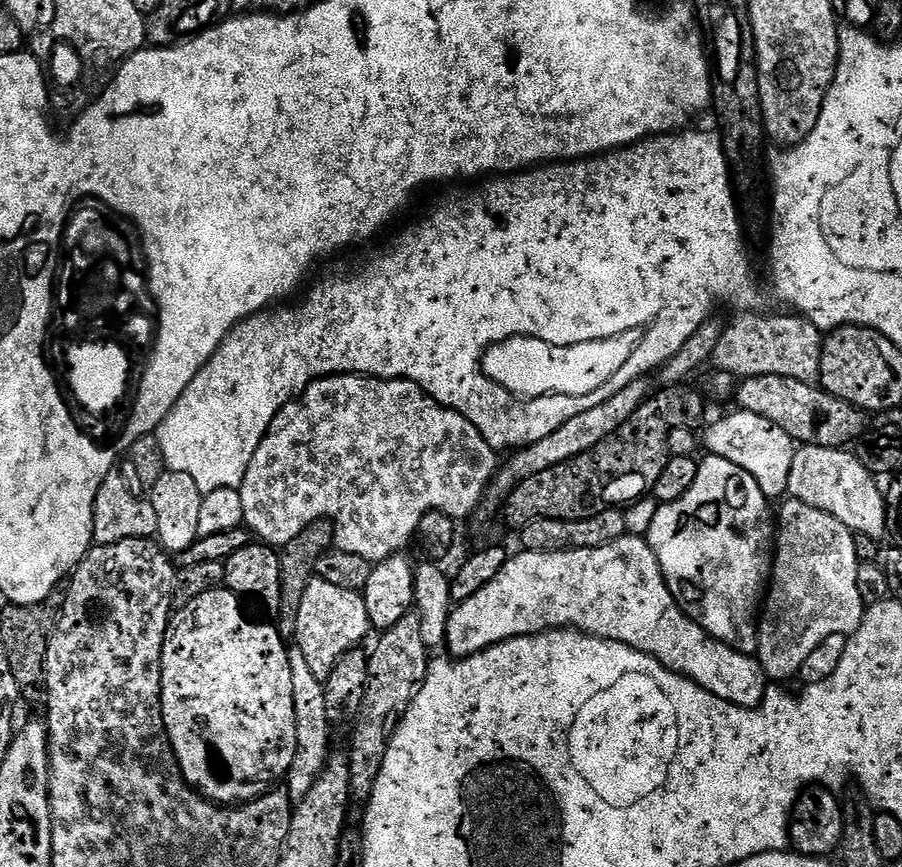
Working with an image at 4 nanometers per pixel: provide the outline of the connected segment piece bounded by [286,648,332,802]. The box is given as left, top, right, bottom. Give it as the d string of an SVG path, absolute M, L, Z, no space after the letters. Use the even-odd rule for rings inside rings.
M299 648L293 649L291 658L292 677L294 678L295 710L297 712L298 748L297 755L286 775L286 790L294 802L304 799L312 790L319 778L318 770L332 750L330 740L332 738L332 721L327 711L327 696L323 681L310 670L306 656Z

